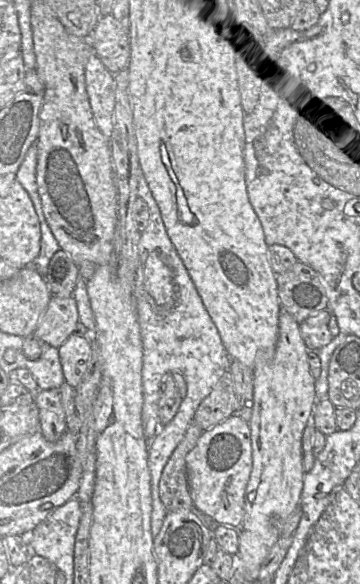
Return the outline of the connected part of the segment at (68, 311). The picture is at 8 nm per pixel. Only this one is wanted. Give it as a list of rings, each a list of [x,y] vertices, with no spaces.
[[[73,295],[68,298],[52,296],[33,337],[59,349],[72,335],[78,322],[78,309]]]

